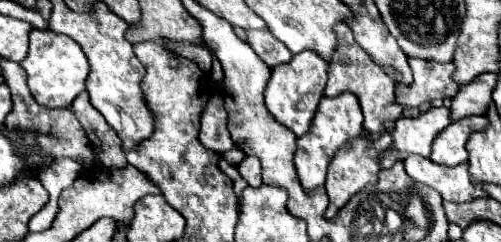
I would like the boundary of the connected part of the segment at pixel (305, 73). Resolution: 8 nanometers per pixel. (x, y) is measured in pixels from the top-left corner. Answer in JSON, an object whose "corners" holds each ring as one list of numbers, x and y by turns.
{"corners":[[300,52,290,62,272,70,272,78,266,88,266,108,276,122,286,126,298,138,310,130,318,102,322,98,328,80,328,64,314,52]]}

